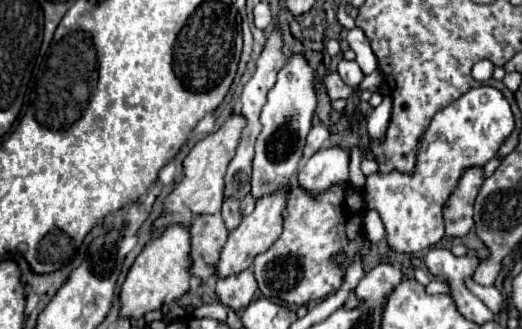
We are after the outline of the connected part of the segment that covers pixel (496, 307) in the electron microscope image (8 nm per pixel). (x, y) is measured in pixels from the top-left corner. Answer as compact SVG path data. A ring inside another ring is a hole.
M471 277L465 279L465 285L467 285L475 295L479 295L479 299L481 299L493 313L499 313L499 311L505 309L505 299L503 299L503 295L499 293L497 287L477 285Z

